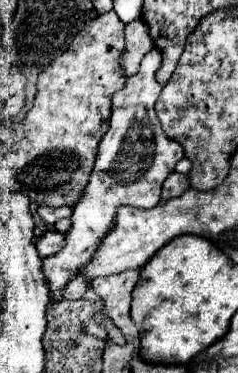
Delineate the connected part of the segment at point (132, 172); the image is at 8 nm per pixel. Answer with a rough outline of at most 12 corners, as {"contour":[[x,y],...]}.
{"contour":[[157,48],[113,94],[109,130],[59,254],[51,300],[121,204],[153,208],[183,158],[155,114]]}

